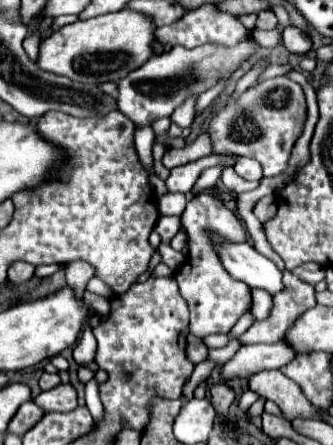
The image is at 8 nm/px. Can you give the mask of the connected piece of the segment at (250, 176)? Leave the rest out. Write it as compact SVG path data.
M244 156L236 158L234 170L236 170L236 174L240 174L240 176L246 178L246 180L260 180L260 178L262 178L262 168L260 168L260 164L258 164L256 160L252 160L252 158L244 158Z

